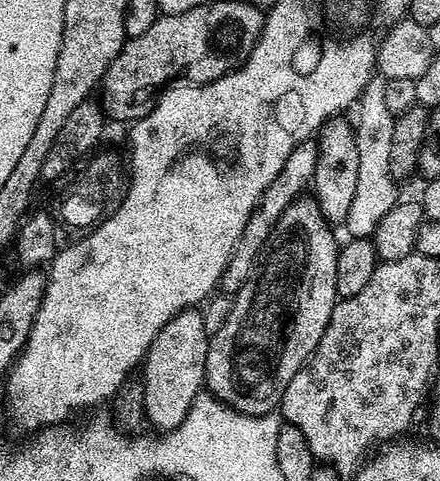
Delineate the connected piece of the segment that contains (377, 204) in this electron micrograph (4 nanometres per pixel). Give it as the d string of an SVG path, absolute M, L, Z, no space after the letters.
M374 76L365 85L364 92L357 102L359 108L358 120L354 123L356 148L359 153L358 183L355 186L355 199L351 200L347 220L343 223L349 238L372 237L374 228L396 206L399 201L396 179L390 174L389 158L391 158L391 144L393 142L393 128L395 115L387 108L386 84L387 80L381 76Z

